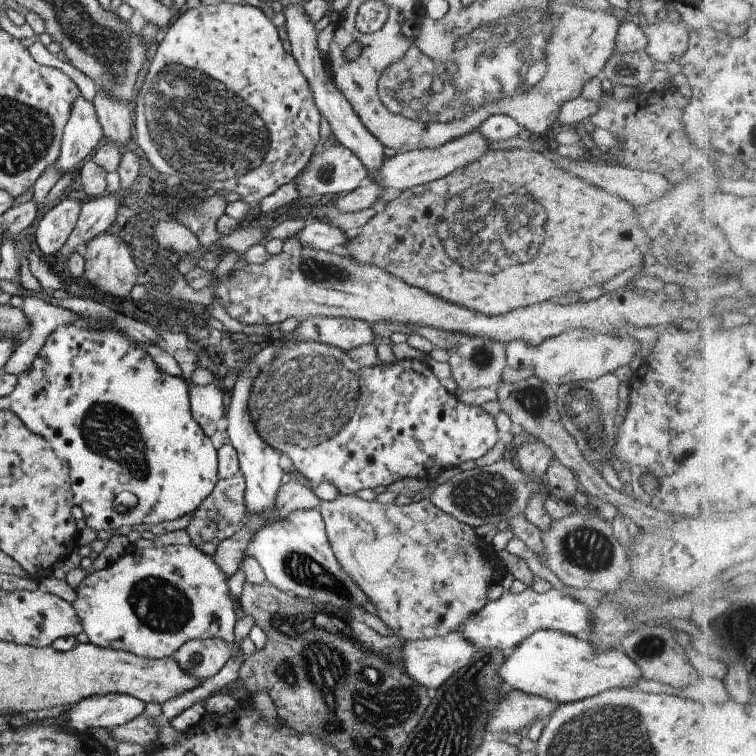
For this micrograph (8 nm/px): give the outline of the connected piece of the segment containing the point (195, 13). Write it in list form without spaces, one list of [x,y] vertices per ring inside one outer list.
[[[229,3],[200,5],[197,8],[189,8],[181,14],[176,14],[158,37],[155,54],[147,66],[145,78],[139,83],[138,93],[134,100],[135,103],[130,106],[133,114],[133,146],[144,156],[143,160],[147,171],[162,178],[167,187],[180,184],[187,192],[194,195],[204,192],[235,192],[246,204],[257,204],[262,198],[275,192],[279,186],[291,182],[307,164],[313,154],[313,148],[319,144],[321,115],[313,102],[309,82],[305,80],[301,70],[297,68],[295,59],[281,47],[281,41],[277,37],[277,29],[270,19],[260,9],[251,5]]]

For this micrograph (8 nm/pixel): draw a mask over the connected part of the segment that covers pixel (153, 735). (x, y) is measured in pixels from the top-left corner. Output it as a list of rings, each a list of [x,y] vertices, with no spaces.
[[[139,715],[123,725],[113,726],[108,733],[115,744],[131,742],[146,747],[149,742],[157,739],[157,726],[151,717]]]

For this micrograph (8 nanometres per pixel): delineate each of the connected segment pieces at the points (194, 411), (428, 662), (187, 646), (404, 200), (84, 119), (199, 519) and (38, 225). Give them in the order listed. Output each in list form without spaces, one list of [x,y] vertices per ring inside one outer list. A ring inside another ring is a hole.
[[[213,383],[206,385],[187,385],[188,409],[191,418],[206,437],[215,433],[217,420],[223,418],[223,396]]]
[[[453,631],[440,637],[433,637],[421,640],[403,641],[401,644],[401,661],[405,668],[405,674],[417,682],[423,688],[437,688],[441,684],[455,679],[455,674],[459,674],[459,668],[473,658],[476,649],[461,636],[461,632]]]
[[[218,638],[188,640],[172,654],[177,666],[198,681],[219,672],[230,656],[231,645]]]
[[[489,148],[489,150],[485,150],[485,154],[479,160],[475,160],[475,162],[471,162],[471,164],[467,164],[459,170],[453,170],[451,174],[447,174],[447,176],[443,176],[437,181],[431,181],[427,184],[409,188],[409,190],[402,190],[398,194],[392,194],[386,200],[386,203],[384,210],[375,213],[375,216],[361,228],[361,232],[347,241],[347,246],[345,246],[347,252],[349,252],[347,256],[357,264],[379,266],[381,270],[397,276],[408,285],[425,290],[425,292],[429,292],[429,294],[433,294],[433,296],[441,298],[445,302],[457,304],[457,306],[473,310],[473,312],[479,314],[485,314],[485,316],[505,314],[517,307],[528,307],[543,301],[551,301],[568,293],[577,293],[582,288],[588,288],[589,286],[599,287],[613,276],[634,265],[641,264],[643,256],[651,250],[649,237],[643,234],[643,229],[635,218],[633,205],[576,176],[570,175],[556,163],[544,159],[541,153],[531,149],[492,150]]]
[[[79,95],[69,112],[61,137],[59,154],[53,164],[53,168],[59,172],[59,178],[65,172],[76,175],[79,166],[102,142],[102,132],[95,118],[94,106]]]
[[[237,472],[231,478],[218,480],[213,487],[209,496],[192,512],[191,520],[185,528],[190,544],[199,546],[203,542],[218,543],[225,538],[229,538],[231,534],[237,532],[245,519],[248,517],[245,512],[245,500],[243,500],[243,490],[245,490],[245,480],[243,476]]]
[[[66,197],[37,217],[32,231],[35,244],[43,254],[53,256],[61,250],[75,226],[80,205],[78,201]]]

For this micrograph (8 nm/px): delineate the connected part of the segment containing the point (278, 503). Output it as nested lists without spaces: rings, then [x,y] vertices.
[[[291,476],[286,484],[280,485],[275,494],[273,512],[279,518],[289,516],[295,510],[311,510],[319,506],[320,499],[315,496],[312,489]]]

